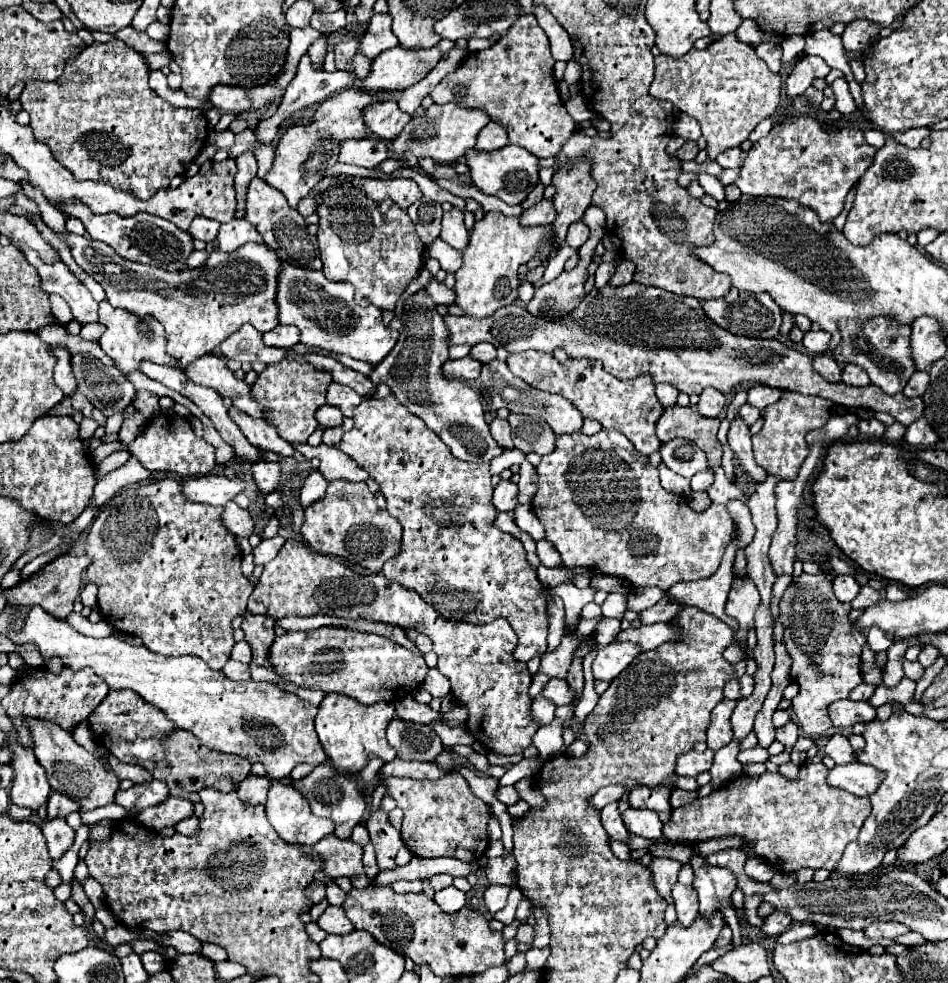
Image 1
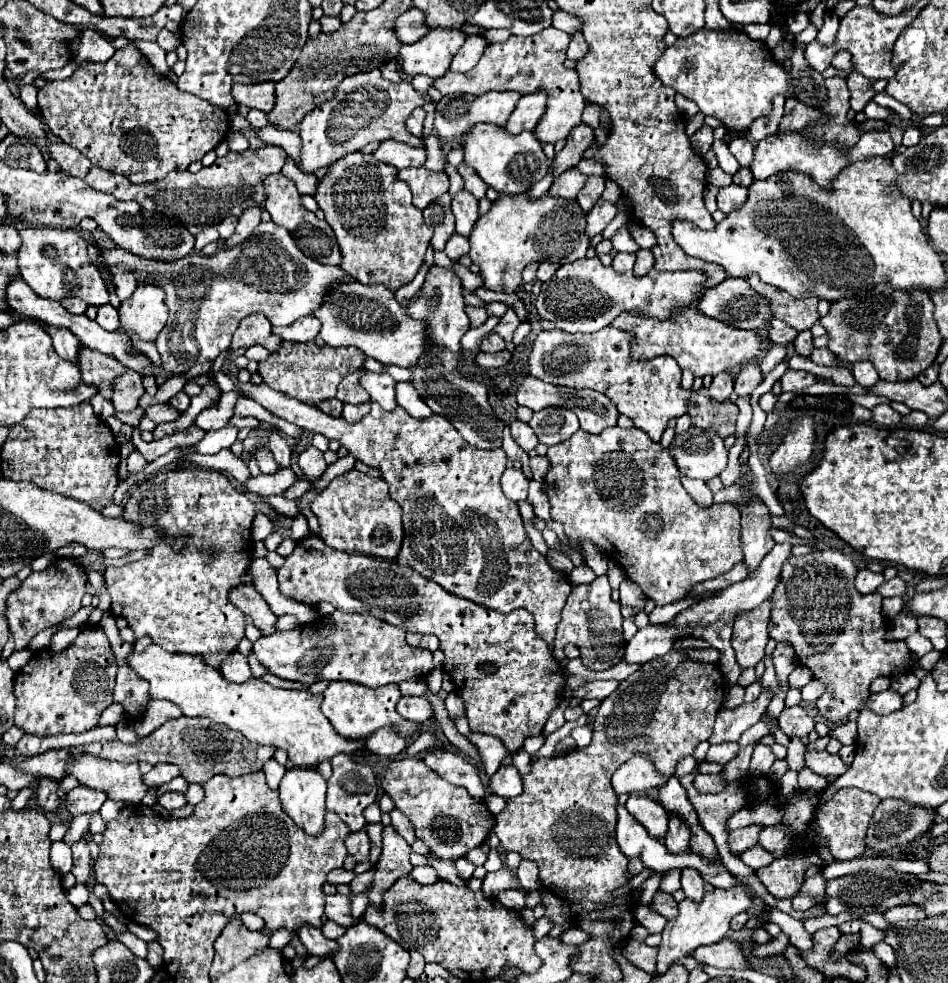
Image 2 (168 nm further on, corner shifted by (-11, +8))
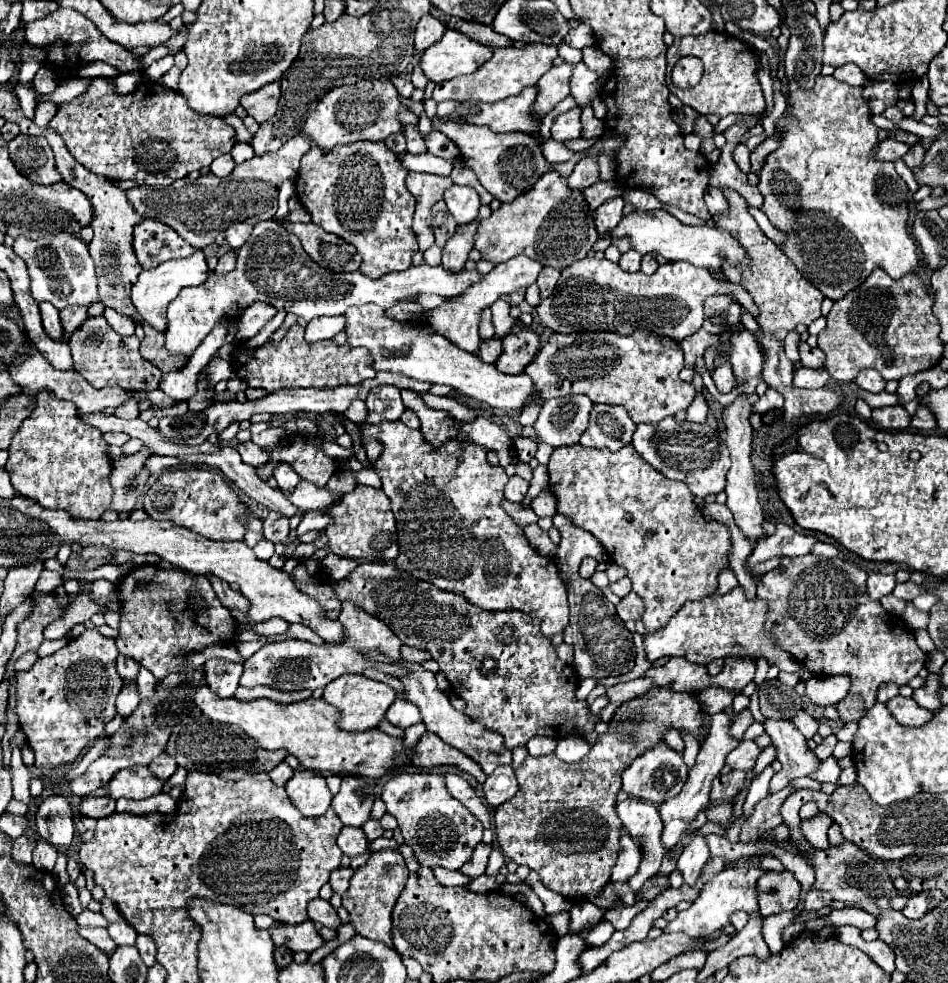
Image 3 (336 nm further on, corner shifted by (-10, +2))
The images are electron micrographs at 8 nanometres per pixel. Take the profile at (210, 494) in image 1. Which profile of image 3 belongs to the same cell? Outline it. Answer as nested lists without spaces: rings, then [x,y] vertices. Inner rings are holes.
[[[299,482],[297,488],[293,490],[293,494],[287,494],[287,498],[303,512],[309,510],[325,510],[329,508],[333,502],[337,502],[337,498],[341,498],[341,494],[329,492],[325,488],[319,488],[311,482]]]

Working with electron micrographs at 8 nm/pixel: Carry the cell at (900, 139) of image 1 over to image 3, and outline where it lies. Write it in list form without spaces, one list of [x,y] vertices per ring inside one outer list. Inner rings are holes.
[[[915,144],[915,146],[905,154],[903,162],[905,162],[911,170],[921,168],[921,166],[923,166],[923,154],[925,154],[925,148],[923,148],[921,144]]]

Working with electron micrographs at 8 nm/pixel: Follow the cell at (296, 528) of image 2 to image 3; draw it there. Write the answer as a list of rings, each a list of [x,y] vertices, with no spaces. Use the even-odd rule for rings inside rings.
[[[305,512],[301,524],[297,526],[297,534],[301,536],[309,530],[323,532],[325,526],[329,526],[329,522],[333,522],[333,518],[329,518],[329,514],[325,514],[325,512]]]

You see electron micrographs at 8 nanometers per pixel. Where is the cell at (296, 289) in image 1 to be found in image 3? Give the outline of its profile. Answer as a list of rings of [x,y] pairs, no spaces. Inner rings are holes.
[[[365,304],[365,306],[353,306],[345,312],[347,318],[347,328],[345,332],[349,334],[349,346],[357,348],[363,346],[373,354],[375,360],[375,370],[389,370],[389,372],[399,372],[415,380],[429,380],[435,384],[449,384],[455,390],[459,390],[463,396],[471,396],[475,400],[487,402],[491,408],[501,408],[509,412],[521,414],[523,408],[527,406],[529,400],[535,398],[537,388],[531,382],[531,378],[523,374],[503,374],[495,368],[495,364],[485,364],[481,362],[475,354],[469,354],[465,350],[457,350],[447,338],[441,334],[429,334],[425,328],[417,328],[407,322],[397,322],[385,316],[385,310],[377,304]],[[409,346],[409,354],[397,356],[397,358],[385,358],[383,350],[395,352],[403,350]]]

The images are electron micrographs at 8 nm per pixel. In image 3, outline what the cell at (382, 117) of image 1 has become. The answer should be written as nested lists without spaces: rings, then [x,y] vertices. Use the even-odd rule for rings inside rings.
[[[405,126],[405,136],[407,136],[407,152],[409,154],[425,154],[425,142],[421,140],[421,134],[413,130],[413,126]]]

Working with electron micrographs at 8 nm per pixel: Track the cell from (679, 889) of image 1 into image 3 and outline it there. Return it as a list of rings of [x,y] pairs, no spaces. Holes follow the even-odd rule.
[[[693,836],[677,860],[677,868],[681,870],[683,880],[687,884],[695,884],[701,874],[701,868],[707,864],[709,858],[711,858],[711,854],[709,854],[709,846],[707,846],[707,838]]]

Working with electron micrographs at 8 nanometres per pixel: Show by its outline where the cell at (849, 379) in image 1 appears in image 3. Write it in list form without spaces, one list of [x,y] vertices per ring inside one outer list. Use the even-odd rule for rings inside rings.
[[[861,370],[859,376],[855,378],[855,384],[867,392],[883,392],[885,390],[885,380],[877,370]]]

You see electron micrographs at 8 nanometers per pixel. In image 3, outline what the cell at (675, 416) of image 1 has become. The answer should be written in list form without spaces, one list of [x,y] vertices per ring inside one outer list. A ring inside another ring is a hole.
[[[769,388],[767,392],[765,392],[765,396],[761,396],[759,400],[757,400],[757,404],[752,406],[751,411],[753,413],[764,414],[773,409],[781,409],[783,407],[783,398],[781,398],[781,394],[777,394],[777,390],[773,390],[773,388]]]

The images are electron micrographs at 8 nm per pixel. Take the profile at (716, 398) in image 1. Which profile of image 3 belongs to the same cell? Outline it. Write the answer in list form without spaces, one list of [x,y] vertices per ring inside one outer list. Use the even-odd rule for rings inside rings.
[[[723,362],[719,364],[713,372],[711,372],[719,392],[731,392],[735,388],[735,376],[733,376],[733,370],[729,366],[729,362]]]

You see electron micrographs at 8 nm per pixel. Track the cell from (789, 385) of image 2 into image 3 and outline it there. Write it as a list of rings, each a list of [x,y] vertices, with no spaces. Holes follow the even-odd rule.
[[[797,368],[793,384],[797,388],[823,388],[829,380],[829,374],[825,368]]]

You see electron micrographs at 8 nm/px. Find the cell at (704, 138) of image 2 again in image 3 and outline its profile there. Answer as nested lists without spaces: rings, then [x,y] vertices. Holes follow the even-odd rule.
[[[699,116],[697,120],[695,120],[695,128],[693,128],[693,132],[699,136],[699,138],[711,138],[713,134],[713,126],[707,122],[707,118],[705,116]]]

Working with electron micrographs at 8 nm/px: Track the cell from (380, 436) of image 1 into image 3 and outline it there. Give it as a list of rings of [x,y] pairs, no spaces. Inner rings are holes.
[[[381,422],[361,428],[363,436],[379,438],[385,446],[375,462],[375,472],[383,480],[383,492],[391,500],[397,522],[399,556],[397,568],[411,572],[415,578],[433,586],[465,596],[471,604],[483,610],[519,610],[541,620],[541,630],[547,638],[561,632],[569,624],[567,586],[549,556],[537,554],[525,538],[521,526],[501,508],[507,474],[501,466],[491,466],[485,458],[487,448],[469,442],[449,440],[439,450],[433,450],[419,430],[409,430],[403,422]]]

